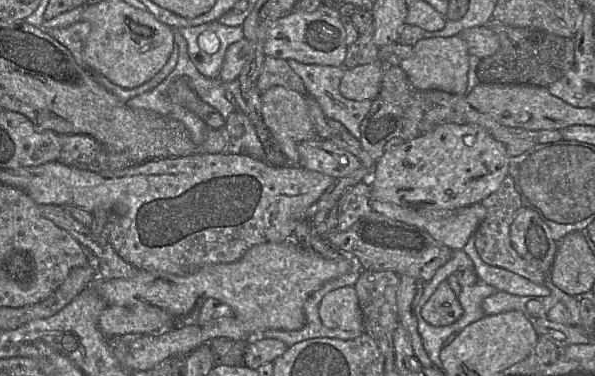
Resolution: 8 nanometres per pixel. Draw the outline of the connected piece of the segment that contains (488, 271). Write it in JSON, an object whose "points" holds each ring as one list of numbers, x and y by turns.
{"points":[[475,235,469,238,463,251,473,261,478,280,498,291,518,296,549,296,551,293,545,285,535,284,516,273,485,263,475,247]]}

